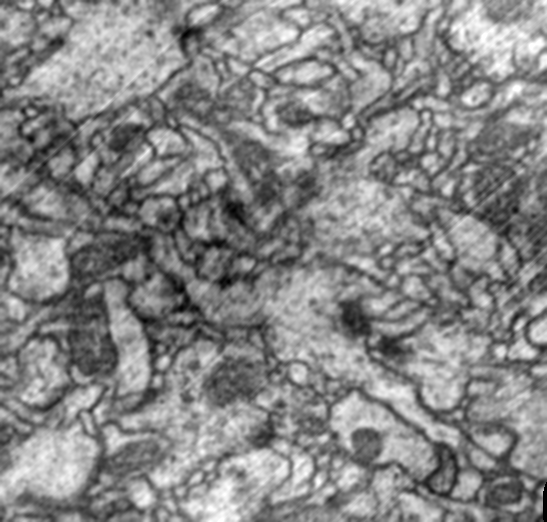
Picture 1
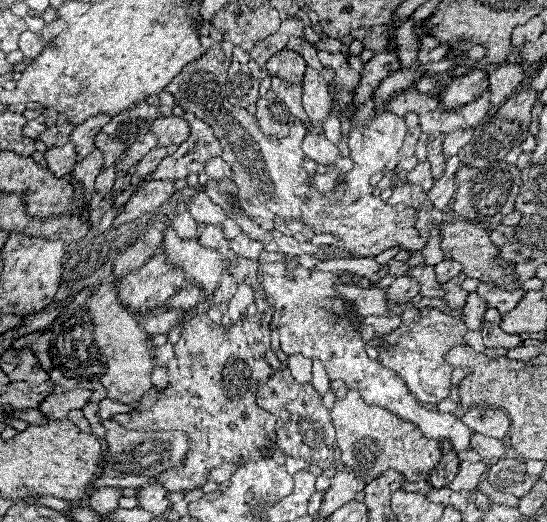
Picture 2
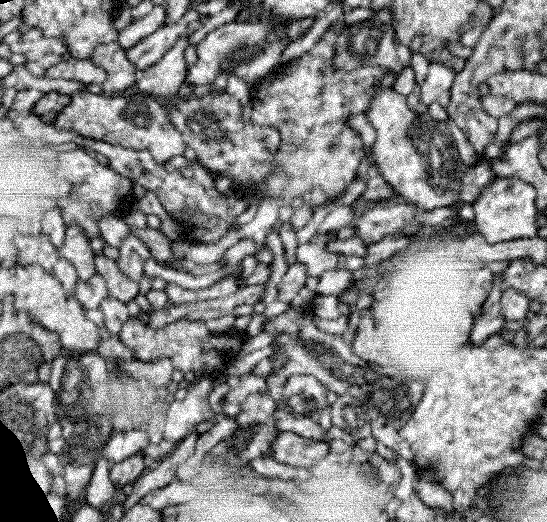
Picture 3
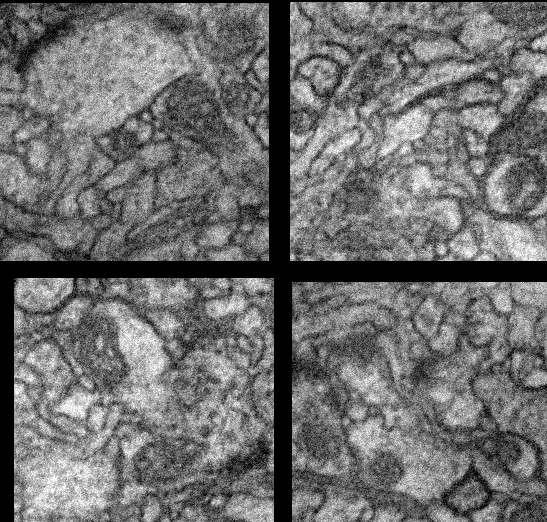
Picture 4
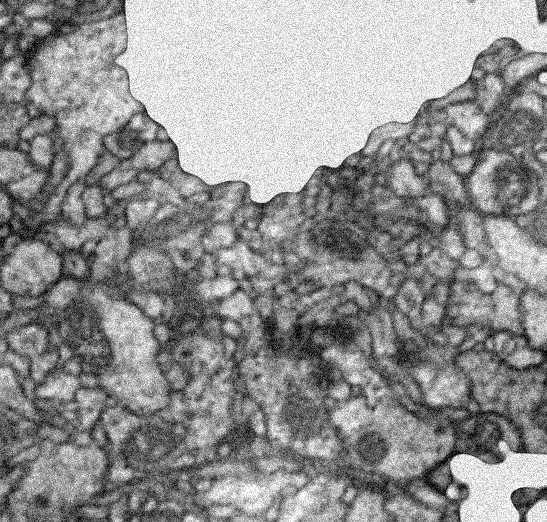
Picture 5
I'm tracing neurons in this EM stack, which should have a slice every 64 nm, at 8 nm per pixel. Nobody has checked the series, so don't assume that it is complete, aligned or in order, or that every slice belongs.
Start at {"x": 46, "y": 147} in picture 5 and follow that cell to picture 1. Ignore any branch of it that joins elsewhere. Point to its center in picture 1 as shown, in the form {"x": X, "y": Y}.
{"x": 60, "y": 166}

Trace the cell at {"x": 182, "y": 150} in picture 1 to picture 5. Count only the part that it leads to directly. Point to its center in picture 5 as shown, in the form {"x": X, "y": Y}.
{"x": 153, "y": 154}

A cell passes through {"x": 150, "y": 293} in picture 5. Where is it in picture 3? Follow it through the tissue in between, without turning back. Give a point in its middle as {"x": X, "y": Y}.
{"x": 377, "y": 189}

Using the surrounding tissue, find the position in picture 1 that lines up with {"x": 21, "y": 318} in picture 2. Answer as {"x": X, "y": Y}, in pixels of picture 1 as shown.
{"x": 43, "y": 304}

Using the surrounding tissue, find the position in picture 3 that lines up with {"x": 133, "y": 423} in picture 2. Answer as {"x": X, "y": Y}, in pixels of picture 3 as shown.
{"x": 383, "y": 70}

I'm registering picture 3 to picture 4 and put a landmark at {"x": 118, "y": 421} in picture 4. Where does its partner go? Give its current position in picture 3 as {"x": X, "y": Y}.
{"x": 402, "y": 73}

